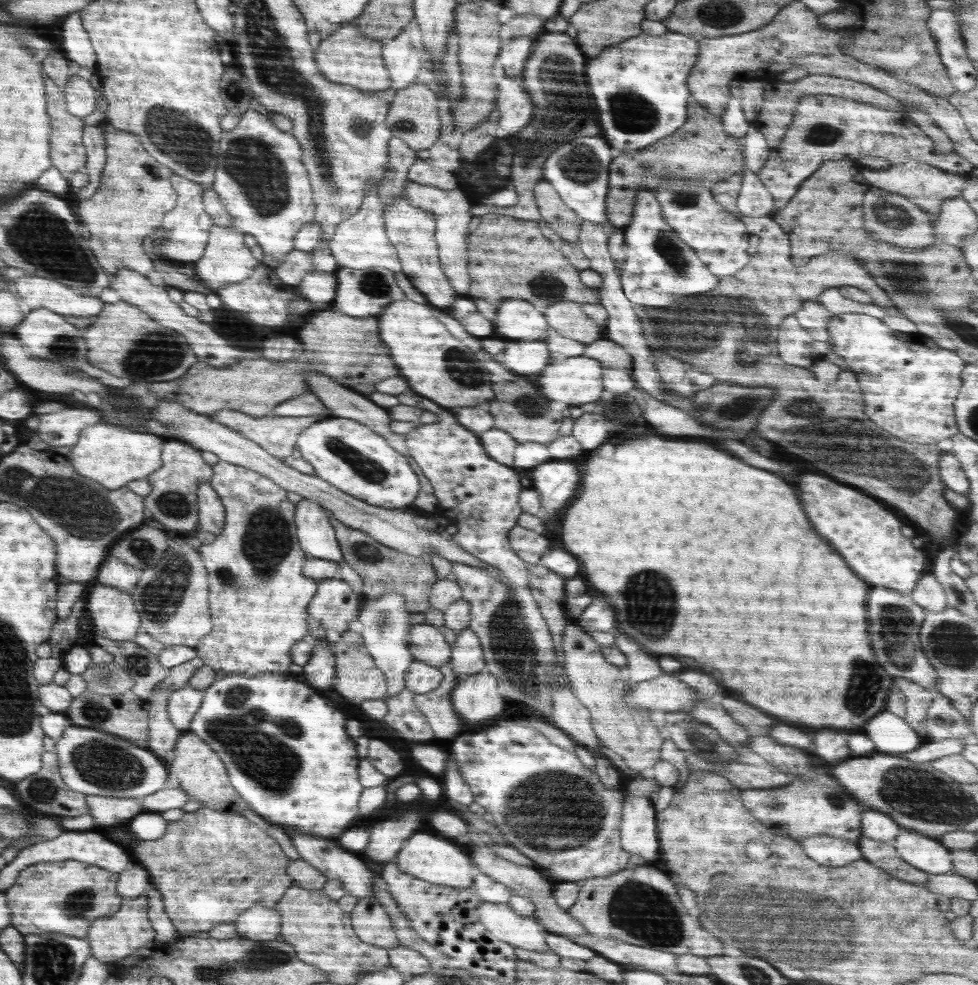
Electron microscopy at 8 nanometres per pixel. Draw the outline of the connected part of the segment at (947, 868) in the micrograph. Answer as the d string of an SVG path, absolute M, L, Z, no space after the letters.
M901 829L894 843L902 860L906 860L908 864L926 873L936 875L953 871L953 862L949 857L950 850L944 847L937 838Z

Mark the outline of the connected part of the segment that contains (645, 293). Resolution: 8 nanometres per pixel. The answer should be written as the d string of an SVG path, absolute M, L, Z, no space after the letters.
M641 185L637 191L635 205L632 211L631 223L622 228L625 240L625 250L628 256L624 261L622 274L622 290L630 302L640 306L664 308L672 302L680 302L692 294L702 294L714 290L718 278L714 278L708 268L698 260L693 248L690 248L662 216L660 205L655 199L655 194L650 189Z

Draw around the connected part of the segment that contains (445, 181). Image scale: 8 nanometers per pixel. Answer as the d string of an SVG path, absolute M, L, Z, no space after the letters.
M416 159L409 168L407 178L421 185L433 186L447 191L458 187L455 173L434 166L430 159Z

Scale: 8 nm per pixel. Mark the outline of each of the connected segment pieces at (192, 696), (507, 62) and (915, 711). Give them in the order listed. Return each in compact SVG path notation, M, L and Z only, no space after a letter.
M184 686L169 694L167 711L180 734L189 732L189 724L201 705L203 691Z
M526 35L512 37L499 52L497 60L502 64L504 72L509 77L518 77L518 74L522 72L524 64L528 60L528 54L530 54L534 38L538 36Z
M892 678L892 682L905 696L906 714L903 718L920 737L924 736L920 722L924 720L926 712L932 700L938 696L934 689L924 688L915 682L910 682L905 678Z

